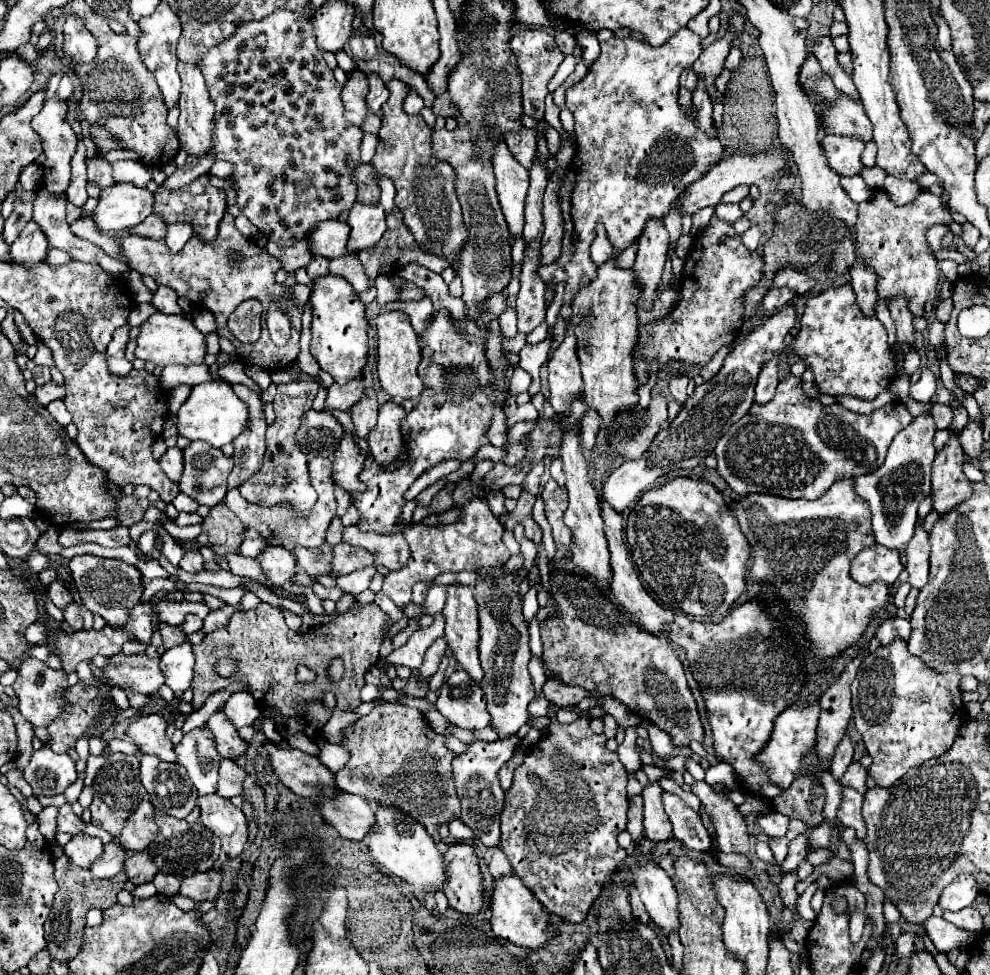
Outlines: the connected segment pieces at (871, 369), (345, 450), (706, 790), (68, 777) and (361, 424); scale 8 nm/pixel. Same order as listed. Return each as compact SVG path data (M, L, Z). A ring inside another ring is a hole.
M851 283L829 287L807 301L801 315L801 329L789 353L799 355L813 371L815 383L827 395L851 395L875 399L895 377L895 357L887 343L887 331L879 319L869 319L855 303Z
M345 433L333 461L333 481L343 487L347 493L351 491L363 491L365 485L359 481L359 473L365 463L365 453L355 443L355 437Z
M695 781L691 791L701 799L701 805L707 811L709 821L717 833L717 847L723 853L741 853L749 851L747 823L737 811L737 805L729 799L729 789L715 791L713 785L705 781Z
M43 747L33 751L29 765L23 773L25 781L33 787L33 795L59 795L63 793L75 779L75 763L67 753L53 753L51 749Z
M373 395L361 397L361 401L357 401L357 405L351 407L351 419L355 423L355 433L359 437L365 439L373 429L373 425L377 423L377 409L379 409L379 403Z

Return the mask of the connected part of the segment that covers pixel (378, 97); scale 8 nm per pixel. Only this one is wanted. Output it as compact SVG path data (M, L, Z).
M369 73L367 81L369 81L367 105L369 105L371 113L379 113L381 105L389 99L389 89L387 89L387 85L381 81L381 77L377 73Z

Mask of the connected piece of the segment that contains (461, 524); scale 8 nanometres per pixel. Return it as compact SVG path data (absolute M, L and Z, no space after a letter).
M473 497L469 503L465 503L461 507L461 517L455 523L447 523L447 525L425 525L425 523L407 523L401 527L401 535L407 539L409 547L411 547L411 559L407 561L407 565L403 565L399 571L389 571L385 575L385 583L383 583L383 593L387 597L391 597L391 601L399 607L405 609L411 603L411 595L413 595L413 585L423 581L427 585L433 583L433 579L445 571L477 571L477 569L495 569L499 565L503 565L511 555L505 549L501 537L503 537L503 525L501 521L491 513L487 499L479 499Z

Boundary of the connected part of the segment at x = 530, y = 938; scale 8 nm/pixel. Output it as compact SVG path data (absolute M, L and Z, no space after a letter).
M515 873L503 875L493 881L493 893L489 899L491 907L491 929L495 937L503 937L511 943L523 945L523 947L541 947L545 941L549 941L551 931L549 931L549 915L543 913L543 905L535 899L533 893L521 883L521 879Z

